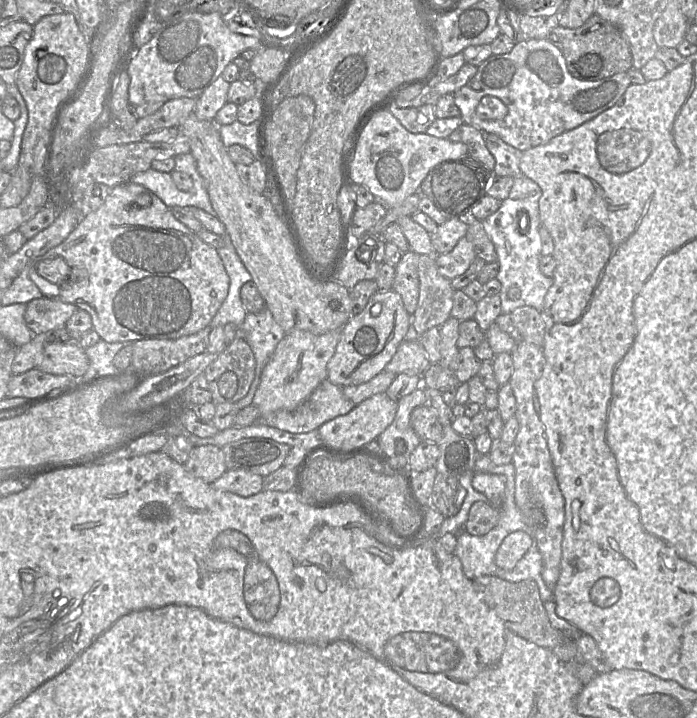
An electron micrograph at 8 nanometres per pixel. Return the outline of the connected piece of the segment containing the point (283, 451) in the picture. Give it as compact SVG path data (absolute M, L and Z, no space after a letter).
M248 437L221 449L228 470L242 469L265 477L283 466L290 448L272 439Z

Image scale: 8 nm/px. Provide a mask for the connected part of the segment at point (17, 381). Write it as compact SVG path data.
M33 368L23 374L11 376L6 398L29 398L50 394L64 387L71 379L68 375L54 375Z

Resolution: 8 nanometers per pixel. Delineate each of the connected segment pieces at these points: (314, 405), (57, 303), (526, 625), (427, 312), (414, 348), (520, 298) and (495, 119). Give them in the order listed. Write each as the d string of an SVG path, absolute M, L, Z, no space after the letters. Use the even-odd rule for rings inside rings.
M325 379L313 390L307 399L295 409L279 410L272 414L261 415L258 422L254 424L264 424L291 433L306 433L318 429L323 423L336 416L348 413L355 405L356 404L345 397L342 392L342 387Z
M42 297L26 304L24 319L35 337L48 331L65 327L66 322L78 307L59 299Z
M481 576L471 581L473 581L487 605L495 611L510 631L553 652L584 685L599 674L584 659L575 644L575 640L569 639L551 626L544 602L540 598L538 585L534 580L526 579L519 582L510 582L497 576Z
M419 255L417 270L419 297L411 326L421 336L432 327L441 327L451 317L455 290L451 280L439 273L435 256Z
M403 340L384 370L422 376L431 364L419 340Z
M522 174L514 178L510 194L502 201L500 208L482 221L497 252L499 272L496 278L501 283L499 296L504 314L511 314L522 306L531 306L541 311L545 296L553 284L553 278L545 276L540 269L542 243L539 234L541 226L539 199L541 195L542 191L538 184ZM521 214L528 216L527 231L520 231L519 217Z
M530 39L515 43L509 53L494 55L477 66L477 72L468 83L454 92L454 102L460 110L463 124L482 133L498 136L506 144L525 151L547 144L554 137L572 130L614 106L631 84L626 72L597 81L575 78L567 69L562 52L547 39Z

